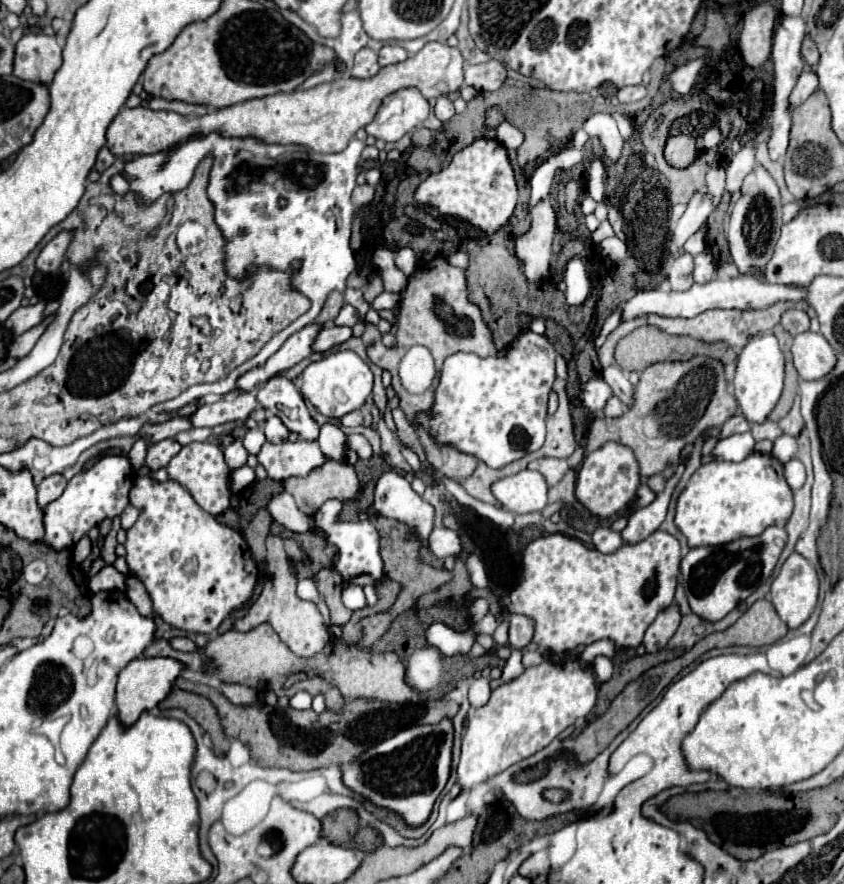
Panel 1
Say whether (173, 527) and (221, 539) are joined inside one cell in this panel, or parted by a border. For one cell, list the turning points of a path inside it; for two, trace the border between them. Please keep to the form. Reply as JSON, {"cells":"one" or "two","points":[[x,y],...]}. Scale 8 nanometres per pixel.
{"cells":"one","points":[[201,538]]}

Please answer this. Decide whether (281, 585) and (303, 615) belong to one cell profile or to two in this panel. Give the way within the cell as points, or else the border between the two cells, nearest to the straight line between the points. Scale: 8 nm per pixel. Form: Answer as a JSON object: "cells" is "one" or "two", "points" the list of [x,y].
{"cells":"one","points":[[284,604]]}

